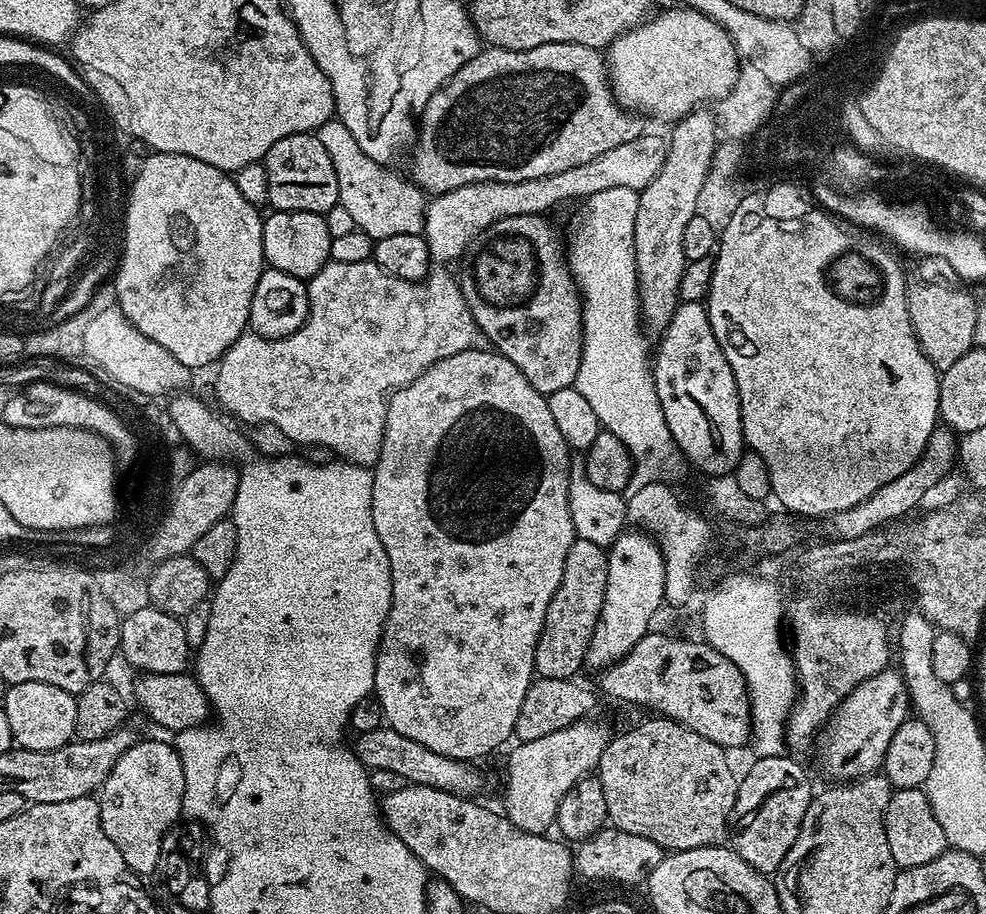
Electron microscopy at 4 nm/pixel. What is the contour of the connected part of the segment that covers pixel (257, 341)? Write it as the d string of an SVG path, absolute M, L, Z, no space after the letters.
M329 259L328 263L314 274L312 279L307 281L308 286L308 317L306 322L294 334L290 334L281 340L264 340L255 334L245 334L237 338L229 348L224 351L224 355L218 361L216 372L216 396L220 399L220 404L229 412L229 417L237 416L241 420L241 425L259 426L263 424L273 424L286 438L291 440L293 445L304 444L303 446L316 445L318 447L328 447L333 457L349 464L359 464L361 466L375 465L382 438L384 437L384 427L386 426L386 410L388 409L388 398L399 388L406 387L414 378L421 376L434 362L442 362L442 358L450 358L450 354L458 354L462 350L473 347L477 339L478 329L470 310L466 306L466 298L462 294L457 277L448 272L433 270L428 273L425 280L415 284L414 282L402 282L393 276L383 274L377 275L377 280L364 280L364 275L370 270L368 264L362 262L338 262Z

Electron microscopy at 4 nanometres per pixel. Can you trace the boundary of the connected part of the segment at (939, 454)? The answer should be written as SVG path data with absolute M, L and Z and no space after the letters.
M943 426L936 427L926 442L923 454L917 458L913 468L906 470L906 474L894 478L894 482L886 482L886 486L879 488L870 498L858 502L858 506L821 519L819 524L821 530L825 532L823 535L842 540L857 538L872 532L890 520L907 517L913 511L911 508L951 470L952 463L953 466L957 463L957 445L957 433Z

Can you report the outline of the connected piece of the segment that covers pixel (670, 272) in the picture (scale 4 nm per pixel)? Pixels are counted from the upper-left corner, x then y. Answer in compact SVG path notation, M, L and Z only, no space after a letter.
M697 110L675 121L671 125L672 137L667 137L668 153L662 162L662 170L648 185L640 189L638 198L638 214L634 218L634 242L636 243L636 274L640 278L640 314L643 323L663 333L664 327L670 322L676 305L681 303L680 283L685 258L682 254L682 234L690 223L690 218L697 216L695 202L701 193L702 184L706 182L708 171L714 166L712 160L716 156L718 135L715 130L716 116L708 110Z

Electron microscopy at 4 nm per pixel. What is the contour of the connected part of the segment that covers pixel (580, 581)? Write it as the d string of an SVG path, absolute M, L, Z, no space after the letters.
M582 539L570 546L570 554L566 558L566 570L562 582L558 586L558 594L550 602L550 610L546 614L544 629L540 641L536 643L536 676L546 678L573 679L579 668L585 667L586 650L590 646L590 638L594 638L594 626L598 626L598 618L602 614L602 602L606 598L606 570L608 569L608 554L605 548L594 542Z

